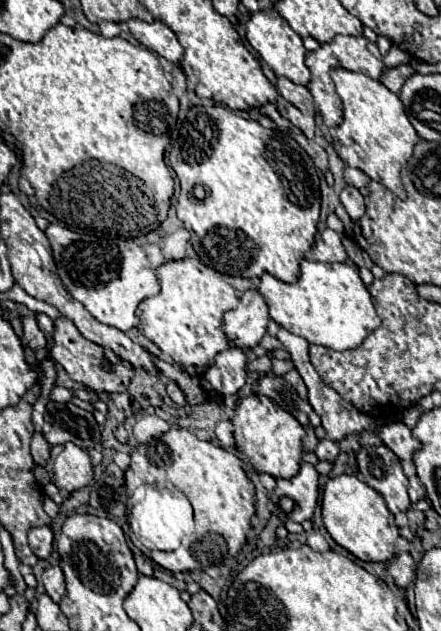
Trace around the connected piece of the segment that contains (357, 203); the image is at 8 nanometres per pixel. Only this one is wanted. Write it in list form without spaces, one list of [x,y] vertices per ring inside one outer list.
[[[346,186],[346,188],[342,190],[340,202],[344,204],[348,216],[350,216],[354,222],[360,220],[360,218],[364,216],[364,212],[366,212],[366,210],[364,210],[364,198],[362,198],[362,194],[360,194],[354,186]]]

